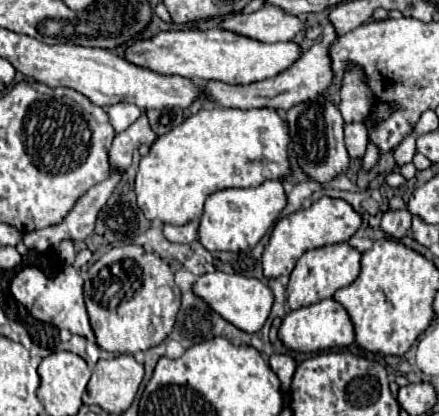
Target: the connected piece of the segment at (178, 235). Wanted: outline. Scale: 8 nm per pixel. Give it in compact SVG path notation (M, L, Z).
M192 220L192 222L184 224L184 226L166 224L166 226L164 226L164 236L166 236L170 242L190 244L192 240L198 238L198 224L200 224L200 220Z

